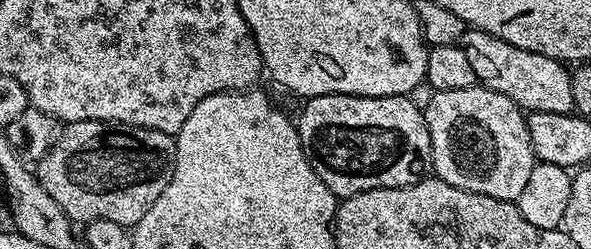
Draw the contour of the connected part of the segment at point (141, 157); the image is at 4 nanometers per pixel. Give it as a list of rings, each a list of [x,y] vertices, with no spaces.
[[[70,121],[57,132],[46,155],[35,162],[36,178],[46,192],[74,223],[110,219],[125,227],[135,227],[146,211],[166,191],[176,162],[176,138],[173,134],[137,125],[117,125],[111,121]]]

